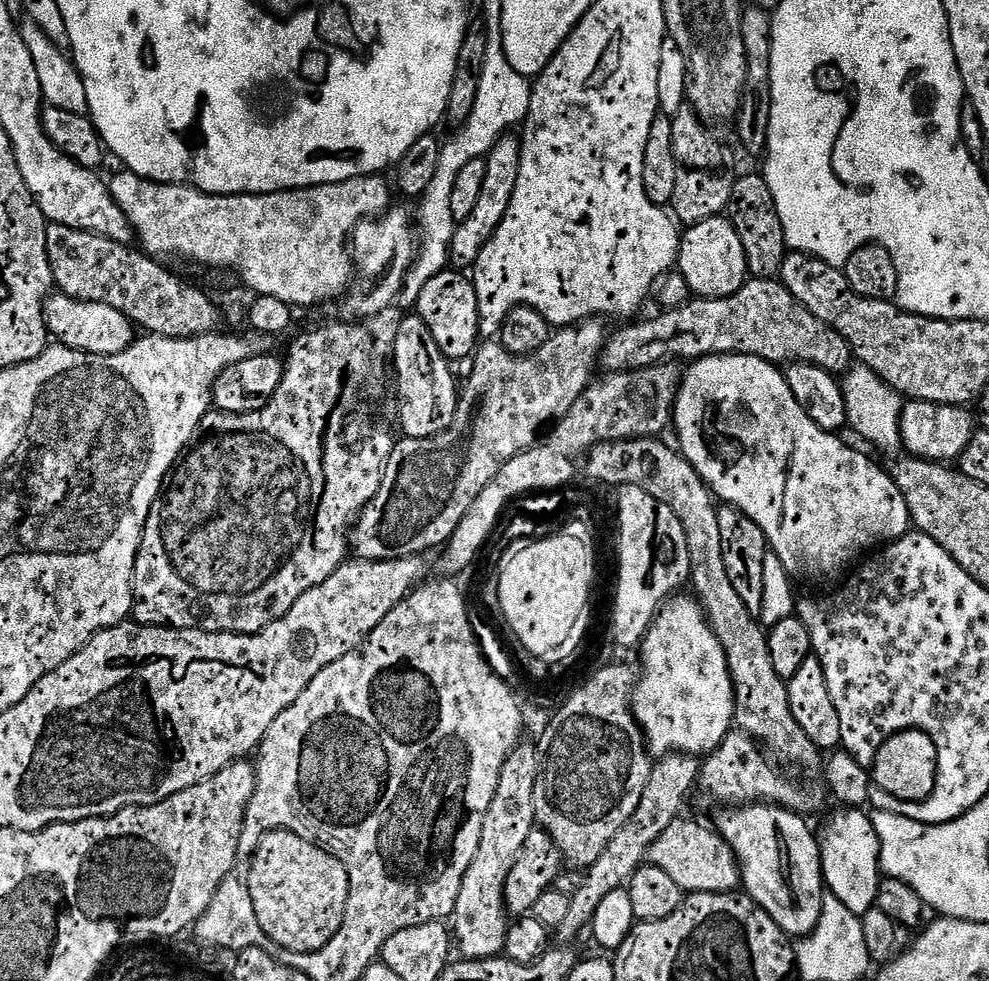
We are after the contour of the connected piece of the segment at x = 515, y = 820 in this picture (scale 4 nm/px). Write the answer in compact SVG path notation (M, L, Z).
M527 742L521 743L506 758L506 766L502 766L502 774L498 778L498 790L494 790L494 802L490 802L490 810L486 814L486 822L482 822L482 842L478 842L478 854L474 854L474 862L470 862L470 870L466 870L466 878L462 878L462 890L458 890L458 902L454 913L454 940L458 945L459 955L466 960L491 960L499 957L504 951L510 916L504 906L506 878L510 878L510 870L514 870L514 862L518 862L518 854L522 854L522 846L526 846L526 838L530 838L533 828L537 827L534 810L534 786L540 773L541 757Z

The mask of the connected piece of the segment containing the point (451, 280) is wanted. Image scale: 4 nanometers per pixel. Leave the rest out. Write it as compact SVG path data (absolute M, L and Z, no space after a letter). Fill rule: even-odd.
M445 270L439 272L422 289L418 298L415 311L430 326L430 334L434 334L434 342L438 342L438 350L448 361L467 361L475 353L478 347L480 334L480 315L478 314L478 298L476 287L472 285L471 279L463 271Z

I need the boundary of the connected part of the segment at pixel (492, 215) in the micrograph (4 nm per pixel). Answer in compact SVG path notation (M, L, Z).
M505 134L488 152L486 157L486 183L482 186L482 195L474 206L470 218L459 221L452 239L451 263L457 269L468 270L475 265L482 254L486 242L498 230L502 218L506 218L506 210L510 210L510 198L514 198L514 186L518 186L518 170L522 162L522 140L519 135Z

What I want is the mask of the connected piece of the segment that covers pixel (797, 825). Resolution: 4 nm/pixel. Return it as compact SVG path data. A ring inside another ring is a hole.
M775 804L728 806L723 811L714 821L714 827L734 850L736 860L740 863L743 891L766 909L785 936L803 938L811 934L822 918L826 887L816 832L812 828L808 829L808 824L804 821L807 819L801 813L792 812L788 808L777 808Z

